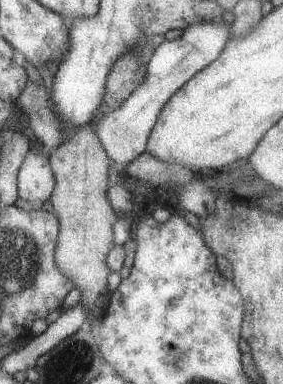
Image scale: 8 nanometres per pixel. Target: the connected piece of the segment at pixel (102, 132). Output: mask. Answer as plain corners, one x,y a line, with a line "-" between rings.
198,23
184,28
181,35
172,41
164,40
154,48
146,64
146,75
140,85
130,93
130,97
118,109
92,119
88,124
94,129
102,149
111,162
126,165
136,159
146,149
147,139
156,123
158,112
174,91
180,89
190,77
220,55
230,37
230,27
226,23

